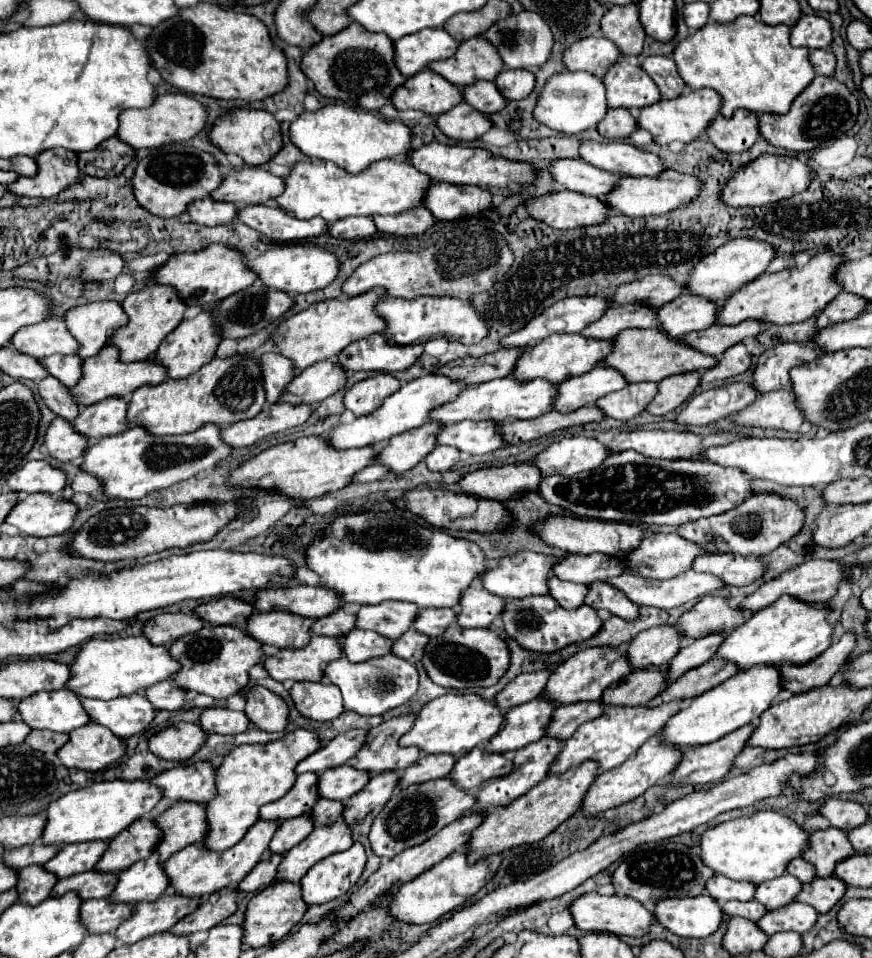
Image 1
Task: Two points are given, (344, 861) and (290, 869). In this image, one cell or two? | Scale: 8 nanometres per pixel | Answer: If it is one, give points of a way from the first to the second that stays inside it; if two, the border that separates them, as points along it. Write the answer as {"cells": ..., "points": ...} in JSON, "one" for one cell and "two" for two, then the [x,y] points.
{"cells":"two","points":[[300,883],[301,878],[306,876],[306,873],[317,862],[324,860],[327,856],[348,850],[353,846],[354,842]]}

